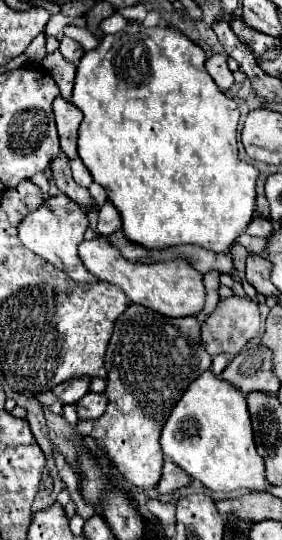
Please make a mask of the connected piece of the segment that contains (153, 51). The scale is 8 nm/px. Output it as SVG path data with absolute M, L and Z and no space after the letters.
M128 21L124 31L104 35L96 49L86 51L76 69L72 103L84 113L78 155L120 211L126 237L148 249L192 243L228 251L256 209L258 167L238 157L238 105L208 75L206 59L206 53L178 29L148 29L140 21Z

